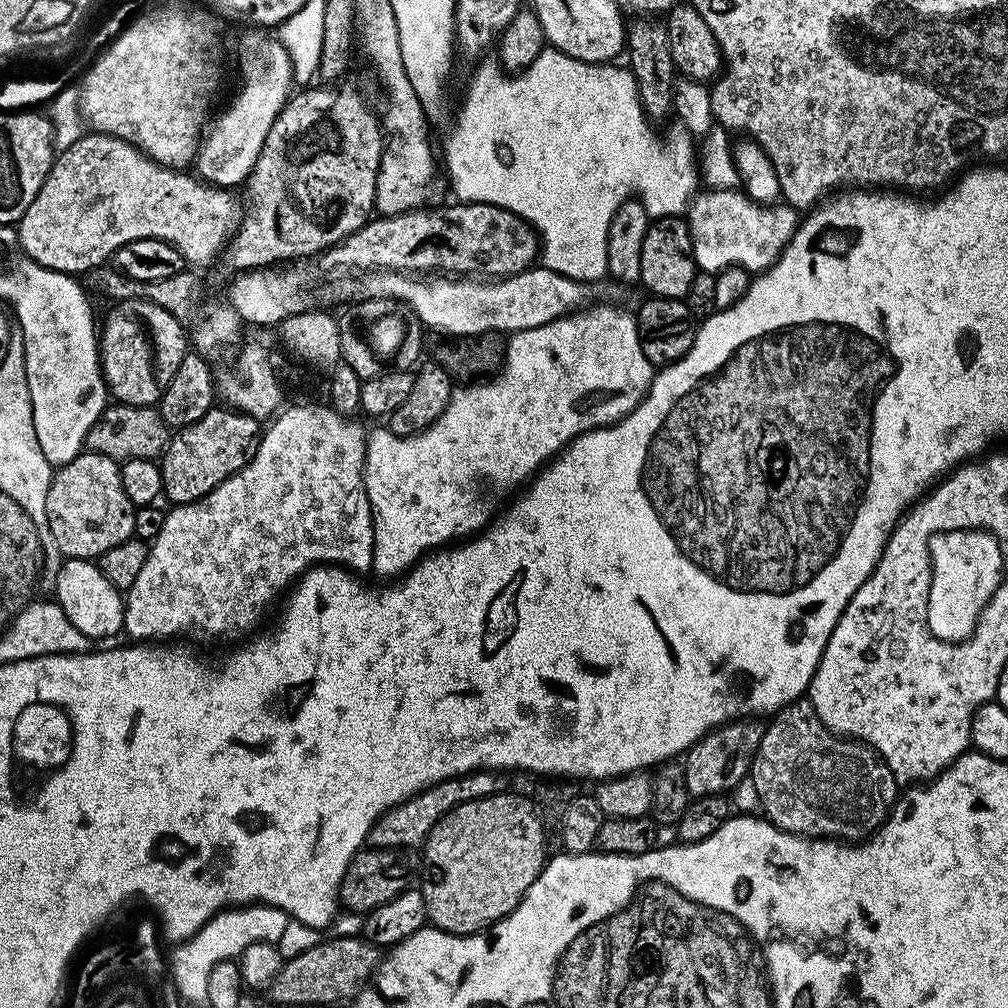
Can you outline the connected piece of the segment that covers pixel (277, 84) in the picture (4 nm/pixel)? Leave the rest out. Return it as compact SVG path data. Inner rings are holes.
M252 30L252 33L245 38L240 48L240 93L221 110L216 116L216 121L207 125L200 141L200 147L197 151L194 161L195 171L198 173L201 181L207 182L213 186L235 189L243 185L248 175L254 170L255 163L262 151L263 143L266 141L266 134L278 118L279 112L287 103L290 93L294 88L292 78L292 63L290 54L286 54L284 47L280 45L279 39L270 37L260 30Z

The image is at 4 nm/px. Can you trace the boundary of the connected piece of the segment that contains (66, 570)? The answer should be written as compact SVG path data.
M65 559L54 582L55 601L64 610L68 620L88 639L108 638L123 631L125 601L121 591L87 560Z

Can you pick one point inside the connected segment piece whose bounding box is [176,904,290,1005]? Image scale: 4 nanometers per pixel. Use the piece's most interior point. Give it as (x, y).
(227, 934)

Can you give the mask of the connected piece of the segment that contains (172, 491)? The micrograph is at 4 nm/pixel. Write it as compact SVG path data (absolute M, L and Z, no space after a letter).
M214 406L205 416L198 418L198 422L171 433L166 450L158 460L164 487L162 496L165 501L169 500L169 505L193 504L194 501L208 496L218 485L229 480L235 472L242 471L254 458L262 435L261 421L247 416L242 411L233 410L228 406L223 407Z

